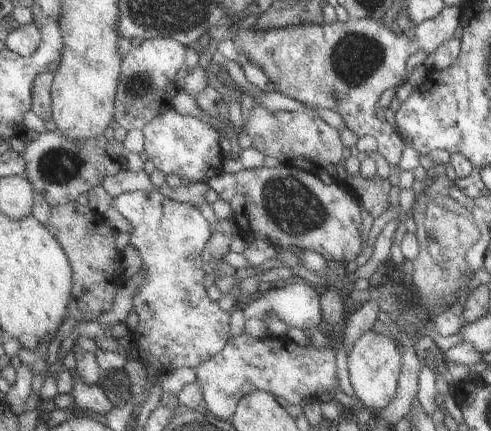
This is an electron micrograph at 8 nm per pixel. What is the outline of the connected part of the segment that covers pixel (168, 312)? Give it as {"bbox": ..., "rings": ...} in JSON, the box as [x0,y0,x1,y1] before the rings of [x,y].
{"bbox":[113,191,231,372],"rings":[[[159,191],[124,192],[113,198],[113,206],[127,218],[131,224],[128,244],[135,246],[141,256],[140,272],[145,279],[133,296],[133,308],[137,318],[137,327],[130,330],[133,340],[132,347],[147,352],[144,366],[154,363],[162,372],[175,369],[196,369],[202,362],[219,352],[230,337],[231,311],[222,310],[218,301],[207,295],[203,285],[208,265],[202,261],[202,248],[212,235],[209,223],[201,212],[191,203],[178,202],[164,197]]]}

